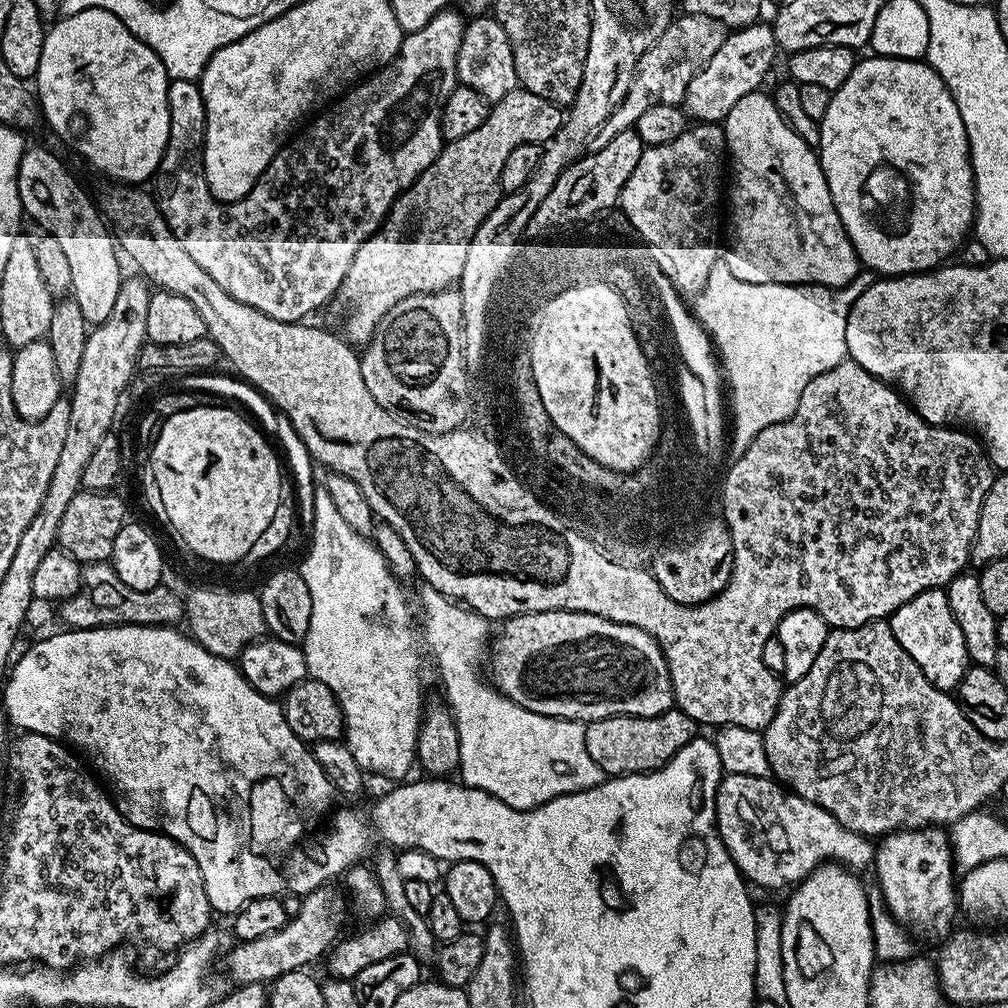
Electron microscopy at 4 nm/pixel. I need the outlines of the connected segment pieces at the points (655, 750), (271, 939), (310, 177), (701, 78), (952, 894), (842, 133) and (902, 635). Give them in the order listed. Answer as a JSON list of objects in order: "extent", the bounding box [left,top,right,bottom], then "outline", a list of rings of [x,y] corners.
[{"extent":[584,706,698,777],"outline":[[[673,706],[657,716],[611,716],[590,720],[584,724],[586,754],[598,762],[609,777],[633,776],[639,772],[655,772],[663,768],[682,746],[697,739],[698,725],[695,720]]]},{"extent":[228,886,350,985],"outline":[[[336,886],[315,888],[303,897],[301,909],[296,917],[289,919],[282,930],[274,930],[262,938],[237,943],[236,949],[228,956],[228,972],[236,979],[237,985],[264,984],[277,980],[287,972],[307,969],[316,959],[323,957],[341,939],[345,931],[344,919],[350,916],[350,904],[345,893]]]},{"extent":[154,10,465,324],"outline":[[[445,10],[439,12],[434,18],[430,18],[430,22],[426,22],[426,26],[422,26],[422,30],[407,33],[398,54],[389,64],[384,65],[371,78],[365,79],[363,82],[357,83],[351,90],[345,91],[342,98],[337,99],[331,105],[331,108],[333,107],[332,112],[328,112],[329,110],[321,111],[311,121],[313,124],[301,136],[293,135],[280,149],[280,153],[270,162],[270,166],[266,166],[266,170],[262,170],[262,174],[254,182],[252,189],[241,200],[231,202],[216,199],[212,195],[212,191],[208,189],[208,183],[204,177],[204,125],[200,123],[204,118],[204,99],[200,93],[199,83],[196,80],[169,79],[170,134],[168,135],[168,145],[164,151],[164,157],[160,159],[160,167],[156,169],[154,195],[156,203],[160,205],[160,210],[164,213],[166,222],[170,226],[170,230],[175,236],[179,236],[182,246],[190,253],[190,258],[194,258],[194,262],[198,262],[198,266],[202,266],[202,270],[206,270],[206,274],[210,274],[210,278],[214,278],[214,282],[218,282],[218,286],[222,286],[222,290],[229,292],[235,300],[246,302],[246,306],[254,306],[258,310],[262,310],[262,314],[268,315],[272,312],[270,318],[284,316],[282,322],[295,324],[297,323],[296,312],[302,312],[308,318],[317,311],[316,300],[321,300],[323,305],[327,305],[329,302],[326,301],[324,296],[327,296],[331,301],[337,295],[337,291],[332,289],[332,280],[343,282],[340,279],[340,272],[336,272],[336,264],[350,264],[354,254],[358,254],[360,247],[374,233],[380,231],[384,218],[391,210],[392,203],[396,201],[397,196],[405,188],[409,188],[436,161],[436,156],[442,147],[440,114],[444,102],[450,98],[450,94],[458,87],[456,55],[458,54],[458,46],[462,46],[465,23],[465,17],[460,17],[456,10]]]},{"extent":[683,22,778,122],"outline":[[[757,22],[745,28],[735,29],[725,35],[718,54],[706,62],[706,66],[690,82],[684,95],[683,109],[696,122],[722,122],[734,110],[734,105],[746,94],[757,91],[768,76],[772,63],[776,60],[778,45],[772,33],[771,23]]]},{"extent":[875,827,958,938],"outline":[[[943,827],[901,828],[898,832],[889,832],[875,845],[875,868],[880,892],[884,895],[883,907],[891,912],[899,924],[907,926],[913,933],[921,932],[924,936],[940,936],[939,938],[947,937],[953,931],[952,919],[958,916],[958,884],[955,879],[952,881],[952,841]]]},{"extent":[818,55,976,277],"outline":[[[869,55],[869,60],[861,59],[854,66],[850,78],[842,82],[842,86],[832,93],[830,106],[826,106],[826,114],[820,121],[820,142],[818,155],[824,177],[830,190],[830,198],[836,207],[838,218],[851,238],[856,251],[855,259],[860,260],[868,268],[880,272],[881,277],[912,276],[922,272],[933,271],[945,263],[947,256],[955,257],[961,244],[973,231],[976,218],[976,183],[972,173],[972,155],[968,152],[968,135],[962,122],[962,114],[958,114],[958,102],[954,102],[951,90],[942,82],[942,78],[932,69],[932,65],[924,60],[899,60],[889,56]]]},{"extent":[890,588,970,694],"outline":[[[931,588],[918,594],[910,602],[898,606],[898,610],[890,617],[894,638],[914,658],[914,662],[922,670],[922,674],[935,688],[941,688],[948,694],[959,689],[962,678],[970,666],[966,638],[962,638],[962,630],[958,622],[954,622],[954,614],[950,611],[948,593],[944,588]]]}]

